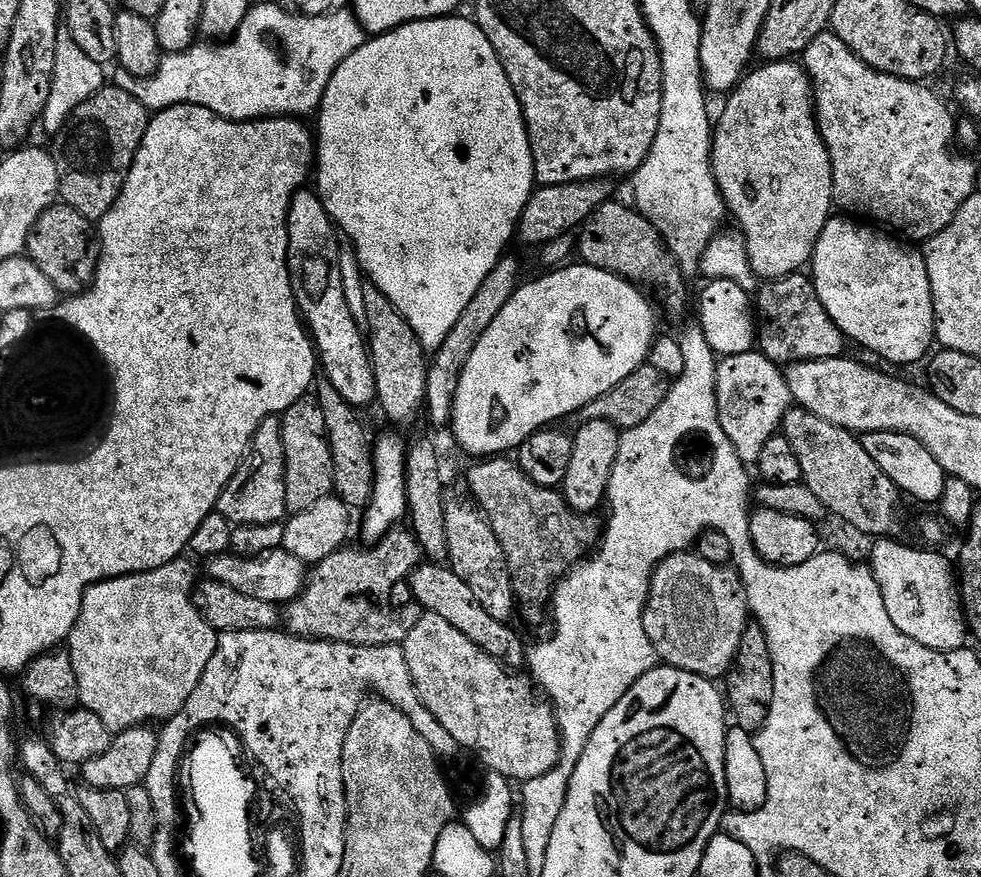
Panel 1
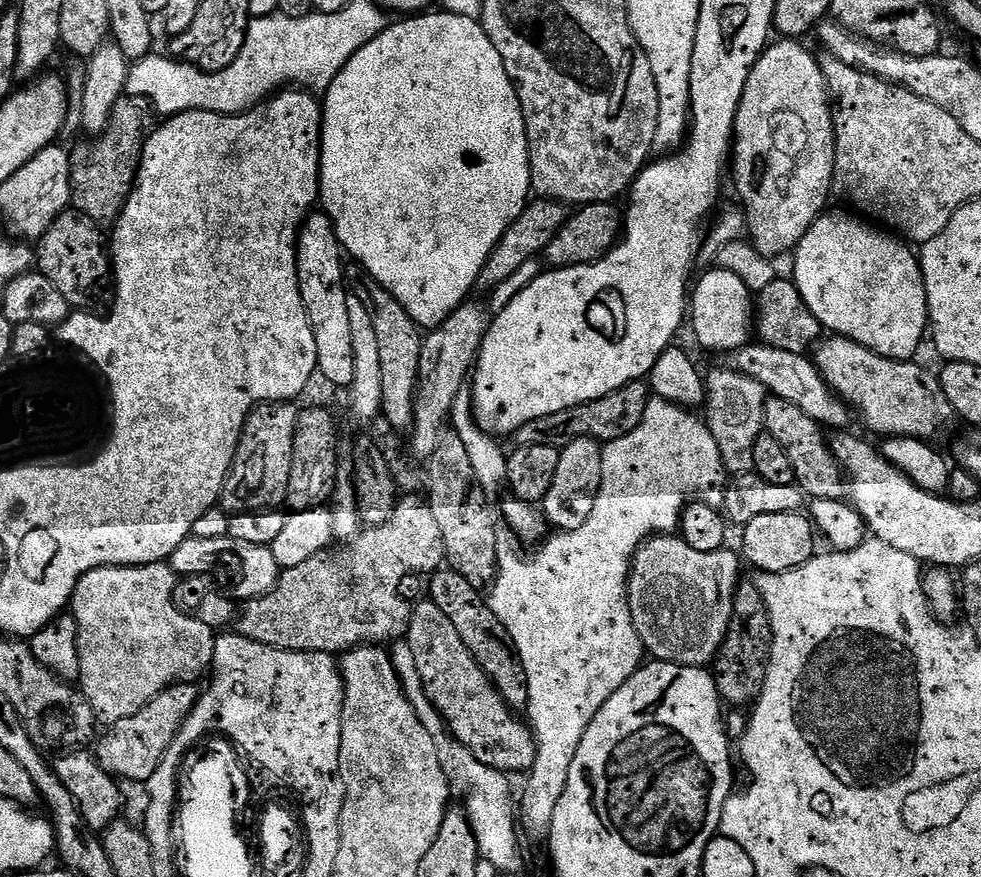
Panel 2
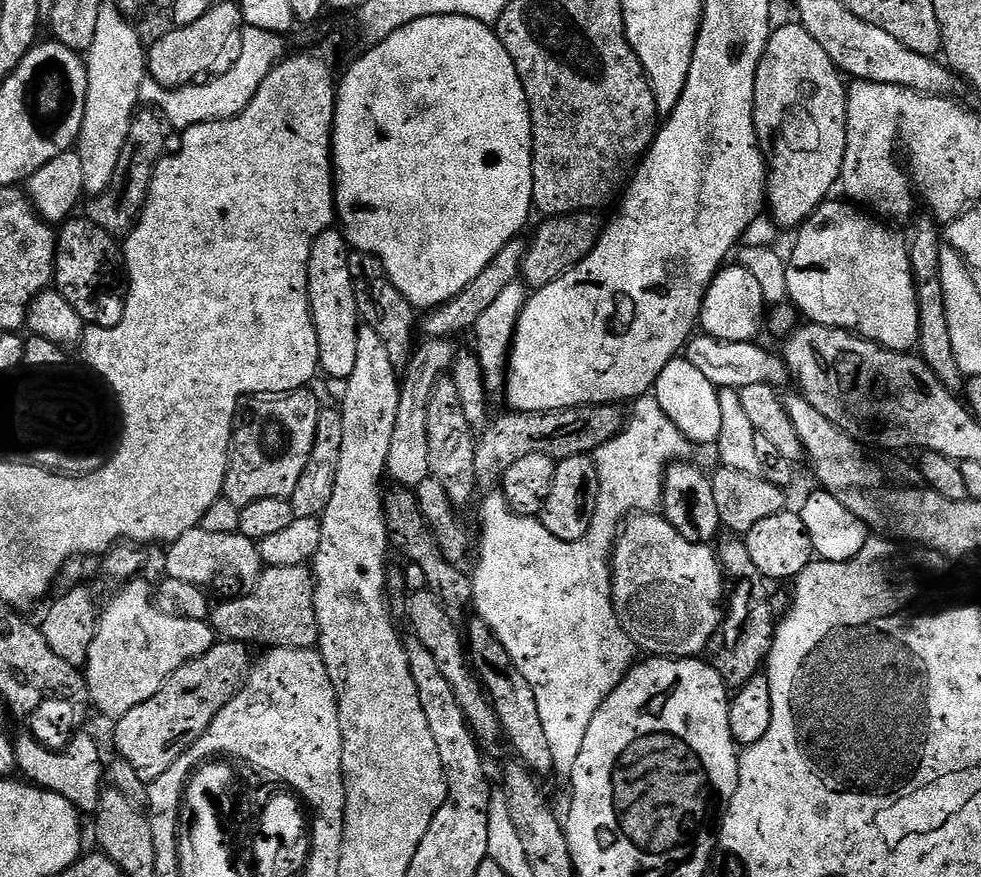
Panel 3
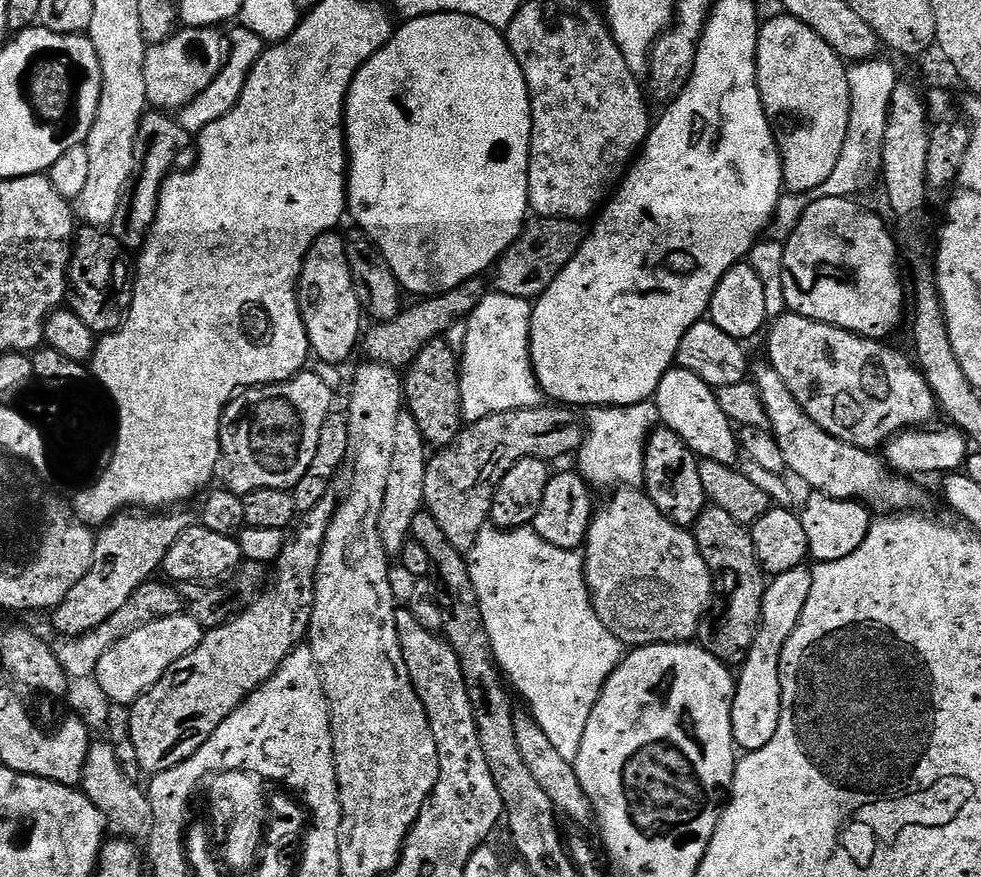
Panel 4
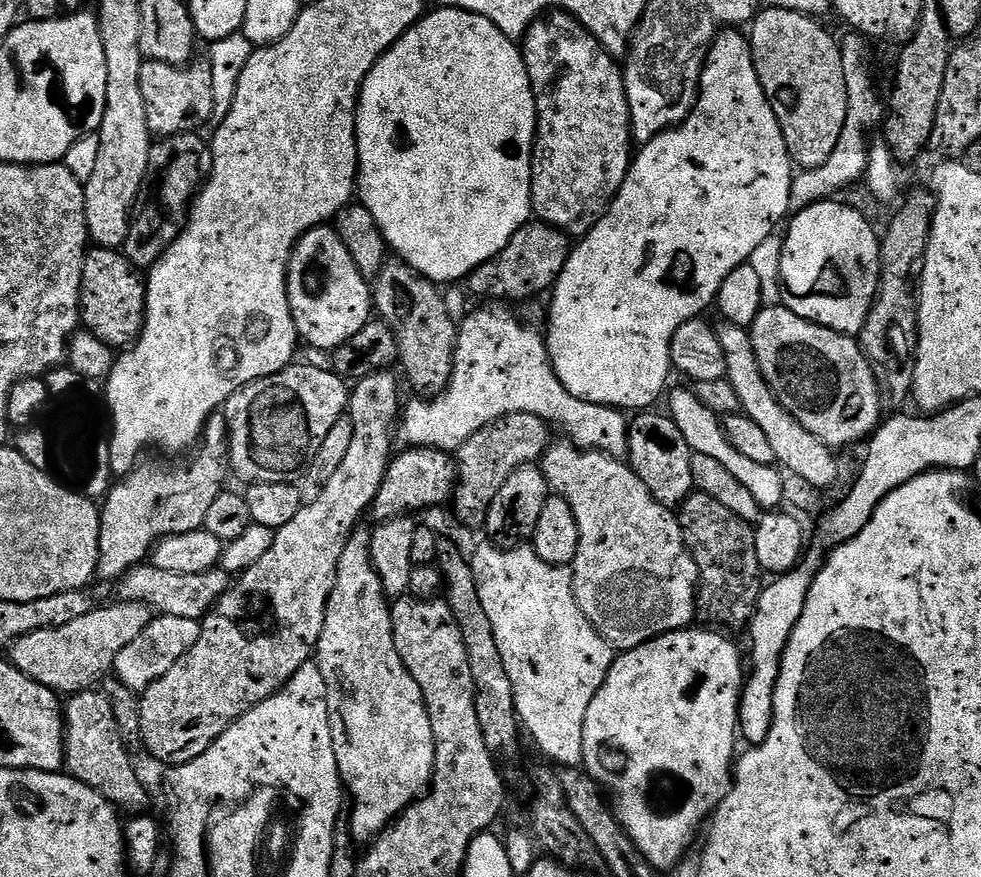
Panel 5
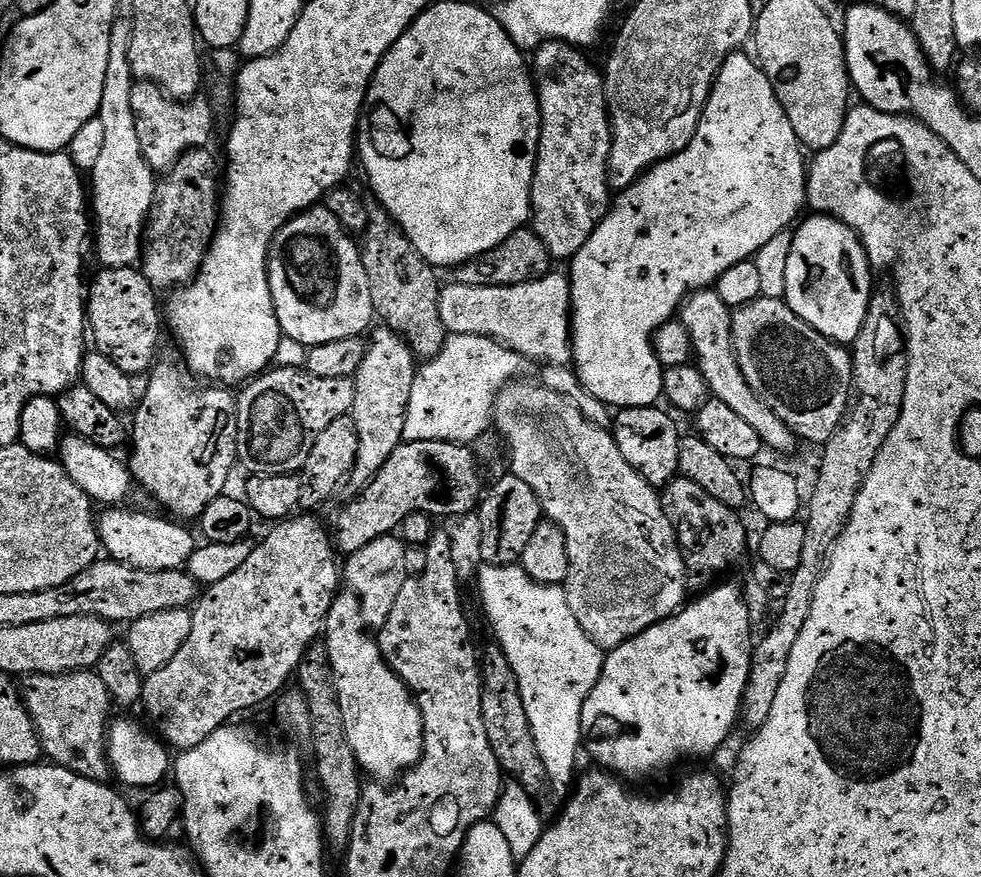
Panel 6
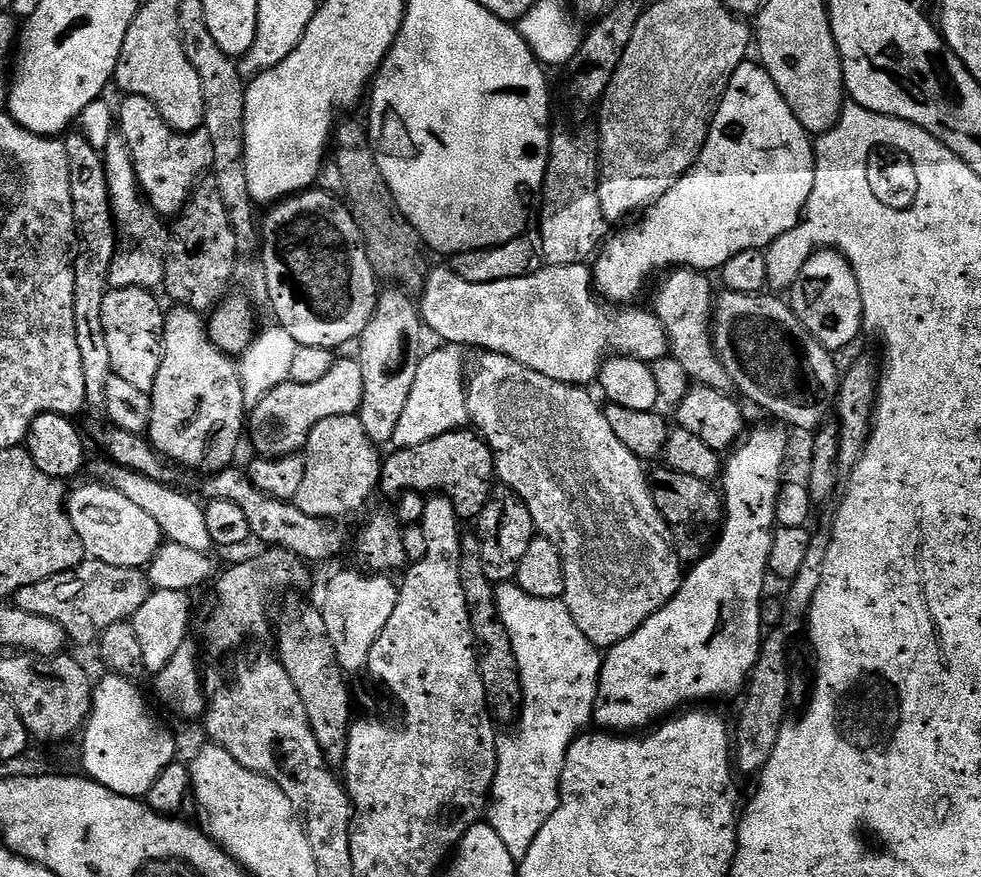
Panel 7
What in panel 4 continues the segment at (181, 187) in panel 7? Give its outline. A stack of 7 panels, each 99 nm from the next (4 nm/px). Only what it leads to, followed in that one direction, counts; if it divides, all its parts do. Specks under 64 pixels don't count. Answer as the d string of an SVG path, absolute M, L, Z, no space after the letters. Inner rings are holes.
M181 27L173 32L172 37L161 44L154 44L148 48L144 59L144 77L146 78L146 98L154 109L165 108L175 113L185 108L224 68L228 61L230 40L224 36L219 27L214 28L186 28Z

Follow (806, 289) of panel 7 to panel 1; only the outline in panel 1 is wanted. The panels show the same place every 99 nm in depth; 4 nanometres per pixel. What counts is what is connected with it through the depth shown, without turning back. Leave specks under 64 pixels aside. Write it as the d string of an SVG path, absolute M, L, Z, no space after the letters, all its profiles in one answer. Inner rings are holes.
M830 218L826 222L810 261L810 279L818 298L822 298L822 306L826 306L826 314L834 318L838 330L842 330L844 337L851 343L853 340L861 344L866 351L892 364L916 364L920 359L923 361L933 351L936 340L936 315L923 251L915 252L907 248L912 246L879 227L868 229L867 223L852 218L836 219Z

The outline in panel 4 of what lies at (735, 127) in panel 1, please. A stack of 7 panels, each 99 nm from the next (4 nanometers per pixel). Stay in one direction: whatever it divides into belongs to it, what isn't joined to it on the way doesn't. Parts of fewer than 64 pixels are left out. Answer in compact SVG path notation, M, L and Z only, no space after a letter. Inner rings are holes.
M779 14L760 26L756 81L766 118L776 135L788 192L811 194L838 166L850 122L850 82L845 61L810 26Z

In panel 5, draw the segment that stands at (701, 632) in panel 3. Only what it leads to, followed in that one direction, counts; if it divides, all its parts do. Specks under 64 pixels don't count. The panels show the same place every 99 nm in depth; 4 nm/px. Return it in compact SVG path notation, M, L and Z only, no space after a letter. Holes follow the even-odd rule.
M564 438L549 444L542 457L542 471L549 489L574 510L580 541L578 554L570 565L572 589L578 610L586 614L601 638L613 649L627 650L689 627L698 616L696 590L700 587L700 571L684 545L677 513L663 508L623 459L577 448Z

